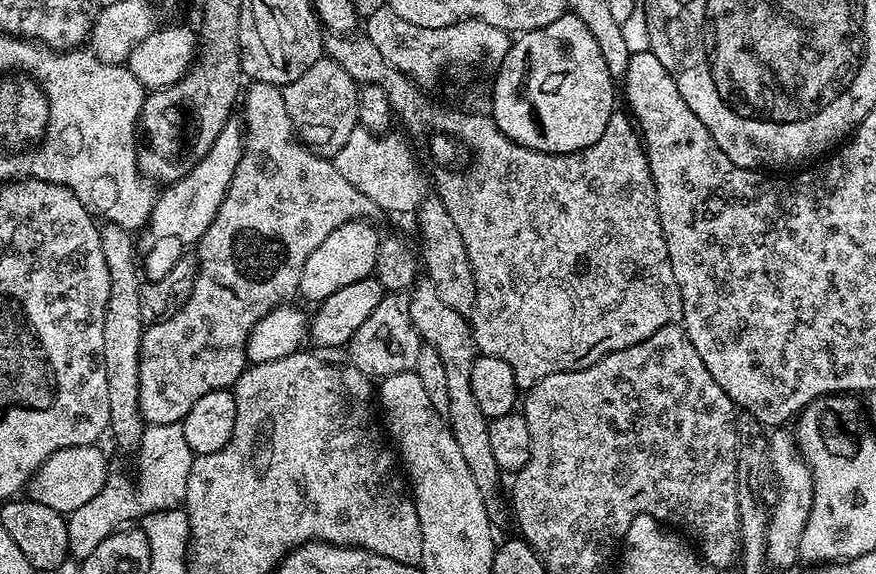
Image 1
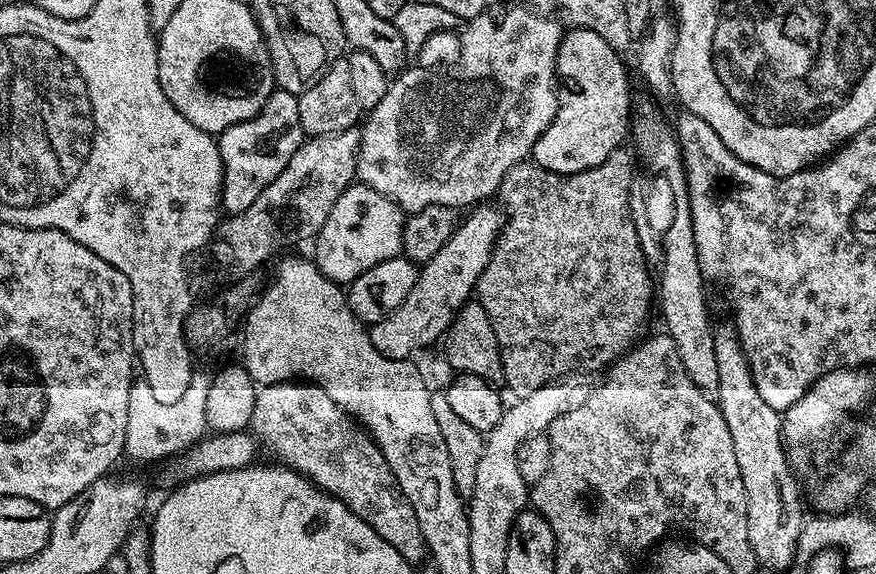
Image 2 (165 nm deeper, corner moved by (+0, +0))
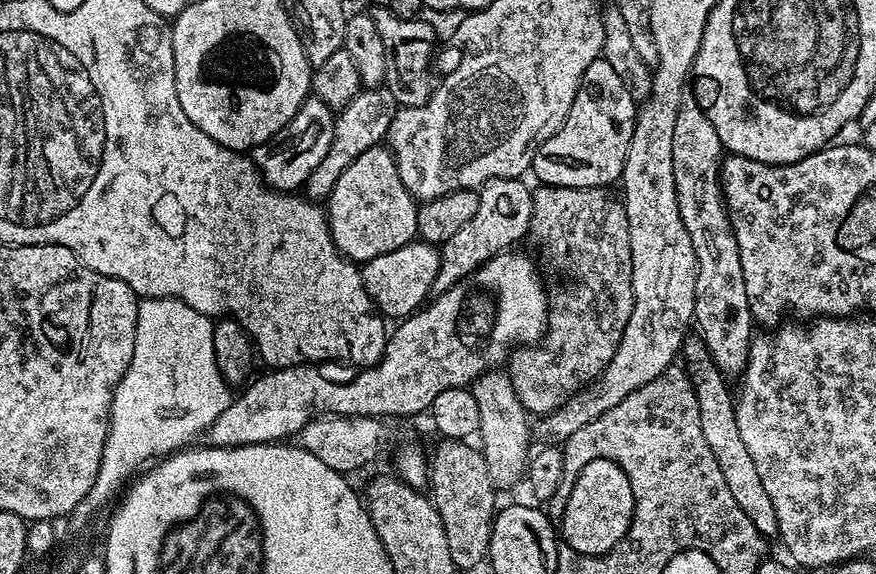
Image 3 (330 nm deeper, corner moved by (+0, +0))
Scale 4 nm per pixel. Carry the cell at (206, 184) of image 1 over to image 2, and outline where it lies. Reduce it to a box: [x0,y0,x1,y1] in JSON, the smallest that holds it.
[219,90,306,214]

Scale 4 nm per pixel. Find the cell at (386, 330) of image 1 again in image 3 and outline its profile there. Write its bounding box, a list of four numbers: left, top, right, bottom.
[432,179,533,294]

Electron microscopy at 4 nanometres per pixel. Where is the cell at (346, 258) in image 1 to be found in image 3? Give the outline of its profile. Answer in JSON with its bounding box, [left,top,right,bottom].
[327,146,417,262]

